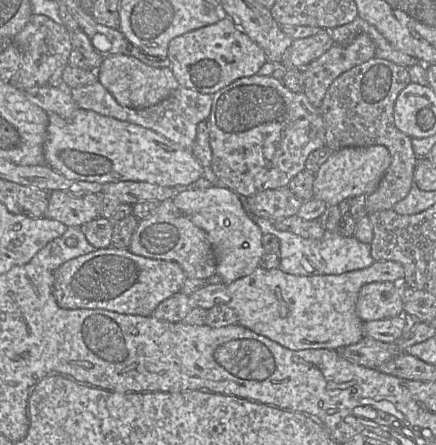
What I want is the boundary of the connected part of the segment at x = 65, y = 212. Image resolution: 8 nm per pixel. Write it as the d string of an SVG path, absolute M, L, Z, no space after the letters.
M53 190L49 192L44 217L62 222L67 227L81 226L101 216L103 195L99 193Z

